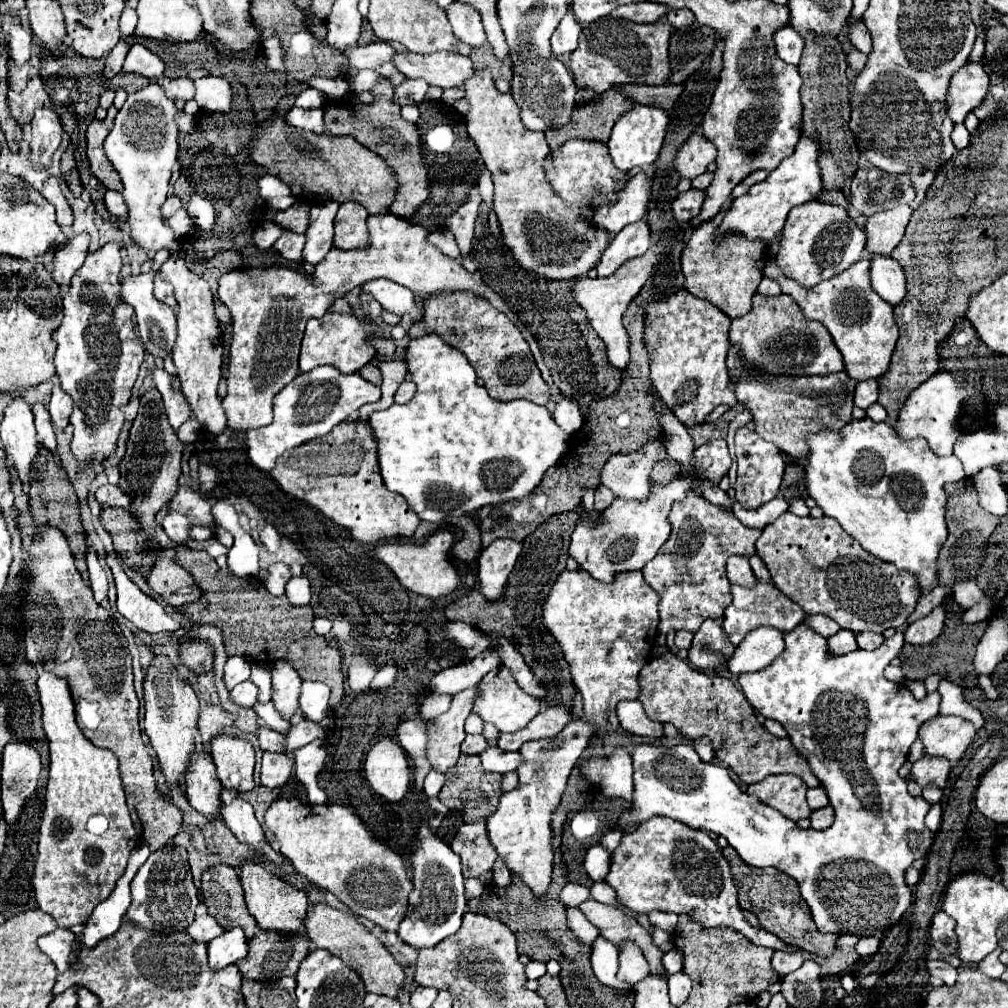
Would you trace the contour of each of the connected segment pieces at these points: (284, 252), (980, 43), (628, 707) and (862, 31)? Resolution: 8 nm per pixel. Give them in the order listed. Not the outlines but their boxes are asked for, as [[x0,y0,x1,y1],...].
[[272,231,314,275],[970,26,986,63],[616,699,664,739],[850,23,872,55]]

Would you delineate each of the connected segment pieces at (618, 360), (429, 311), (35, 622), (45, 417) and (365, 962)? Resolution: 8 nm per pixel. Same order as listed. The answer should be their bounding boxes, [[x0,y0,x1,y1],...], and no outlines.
[[574,243,666,369],[409,291,548,403],[22,525,182,851],[34,403,58,455],[304,903,404,997]]

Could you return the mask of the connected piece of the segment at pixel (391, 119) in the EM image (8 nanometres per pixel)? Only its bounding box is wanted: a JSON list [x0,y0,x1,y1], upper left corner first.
[324,79,430,219]

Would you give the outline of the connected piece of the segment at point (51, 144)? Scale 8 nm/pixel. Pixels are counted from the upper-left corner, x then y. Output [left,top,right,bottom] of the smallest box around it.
[30,109,62,165]

